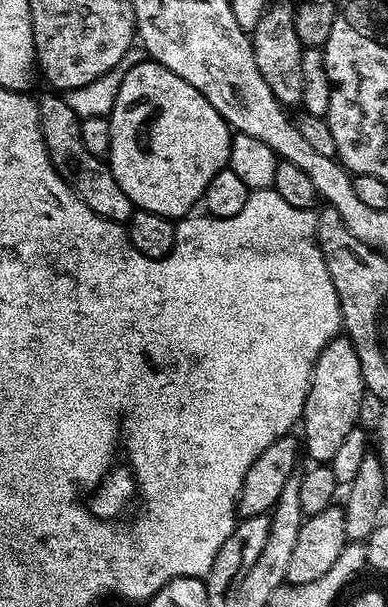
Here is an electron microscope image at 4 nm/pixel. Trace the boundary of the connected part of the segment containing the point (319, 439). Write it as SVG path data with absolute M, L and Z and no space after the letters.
M338 335L323 347L309 380L303 414L303 449L304 452L305 449L309 452L310 462L332 462L335 451L339 443L343 443L347 431L358 428L357 416L361 413L361 400L364 397L367 397L367 390L359 355L355 355L355 347L349 342L348 337Z

